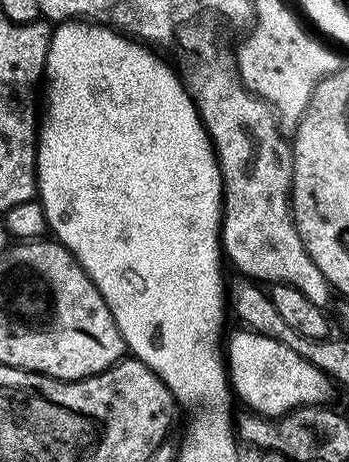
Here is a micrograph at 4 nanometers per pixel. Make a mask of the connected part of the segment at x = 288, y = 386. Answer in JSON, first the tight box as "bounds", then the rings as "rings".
{"bounds":[224,329,332,418],"rings":[[[239,329],[231,336],[229,333],[224,352],[231,389],[237,399],[244,400],[247,409],[260,416],[277,418],[309,404],[329,401],[332,380],[326,373],[300,358],[296,350],[288,350],[284,342],[276,342],[276,338],[267,338],[251,329]]]}

